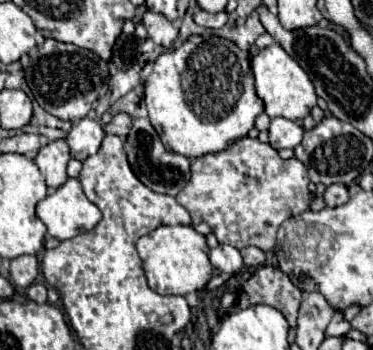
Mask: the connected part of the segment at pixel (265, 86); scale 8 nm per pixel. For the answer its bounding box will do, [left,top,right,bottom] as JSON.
[251,44,317,120]

